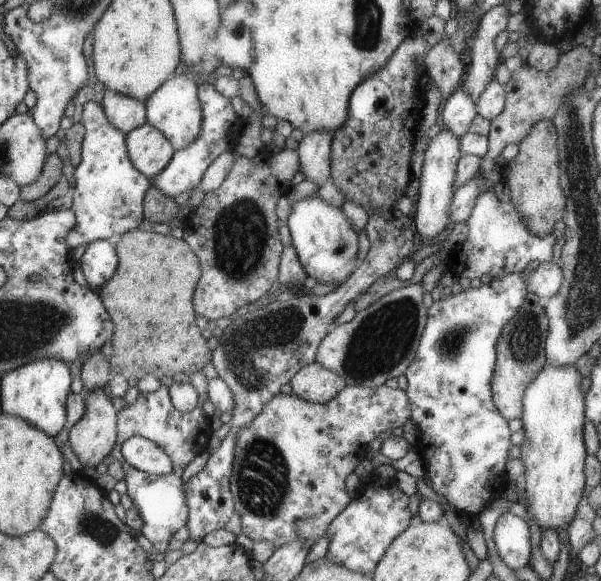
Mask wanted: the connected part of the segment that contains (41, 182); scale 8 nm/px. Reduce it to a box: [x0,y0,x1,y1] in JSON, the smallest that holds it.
[19,153,63,202]

